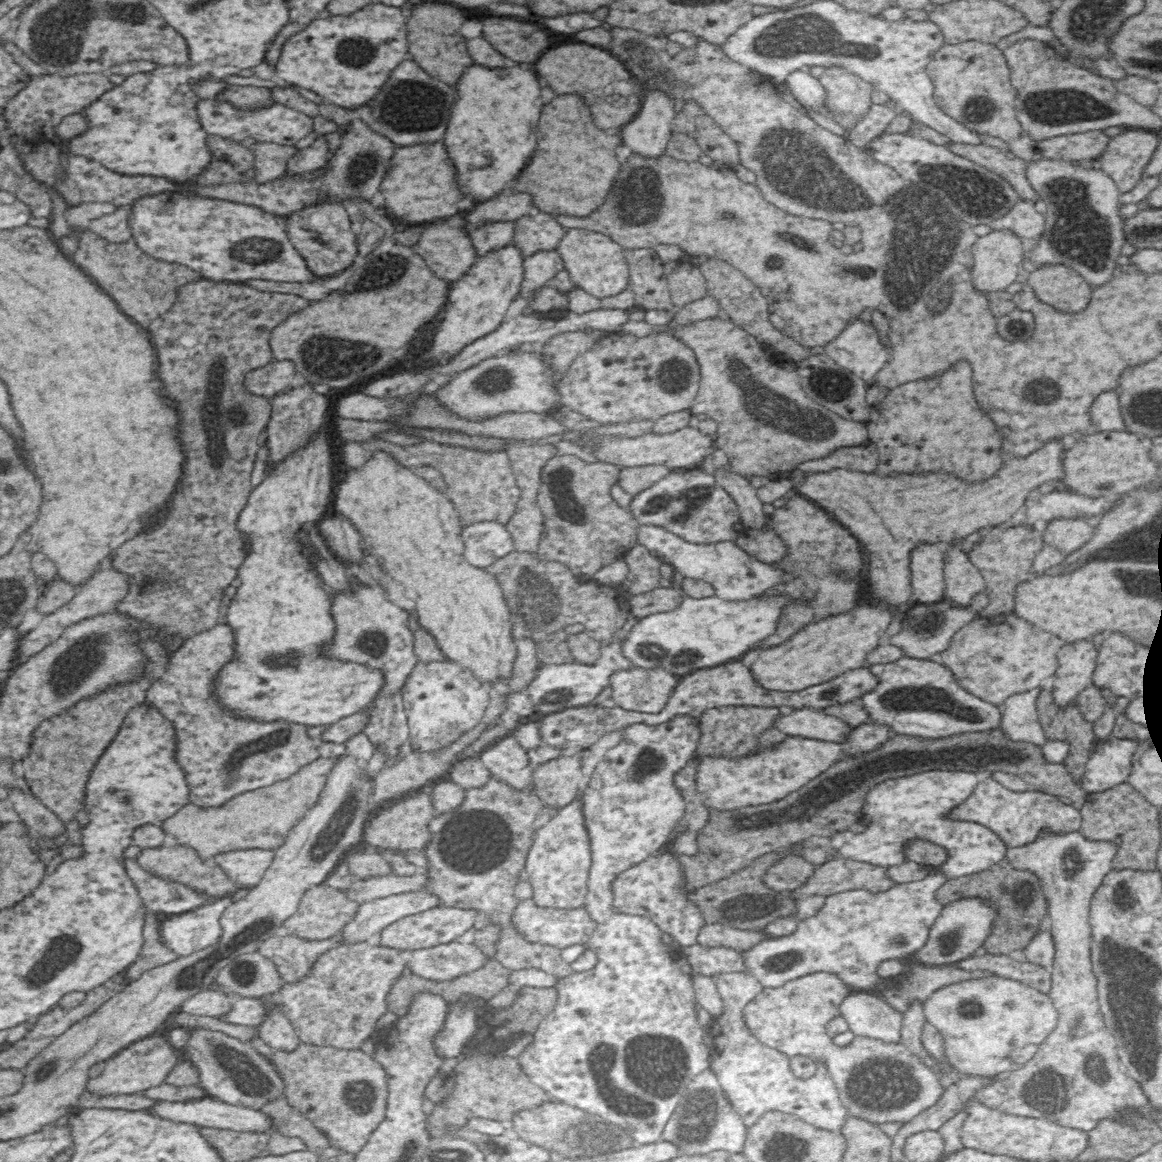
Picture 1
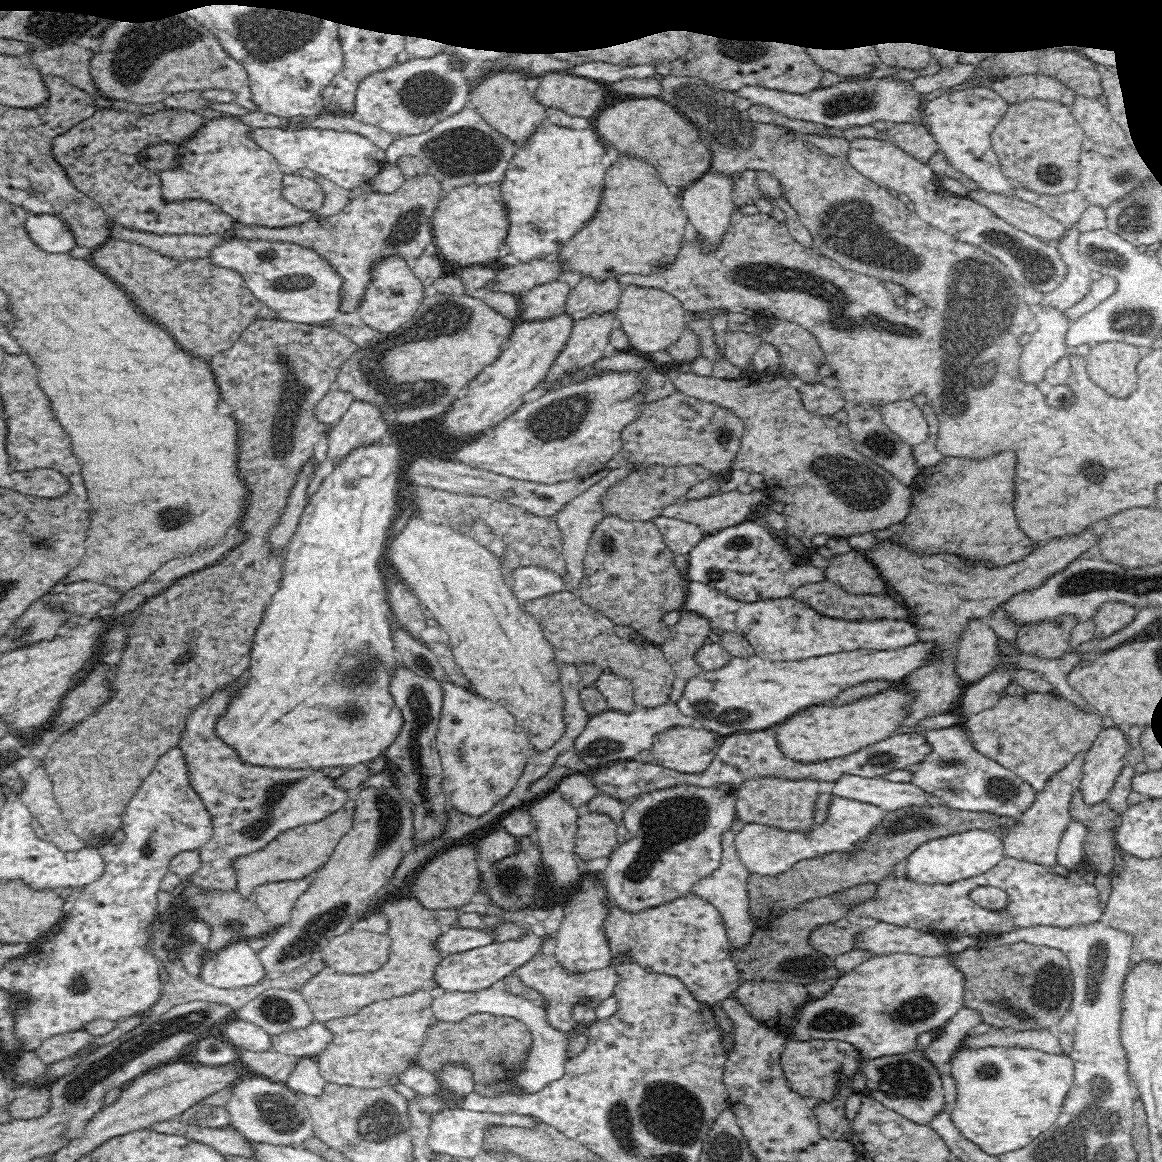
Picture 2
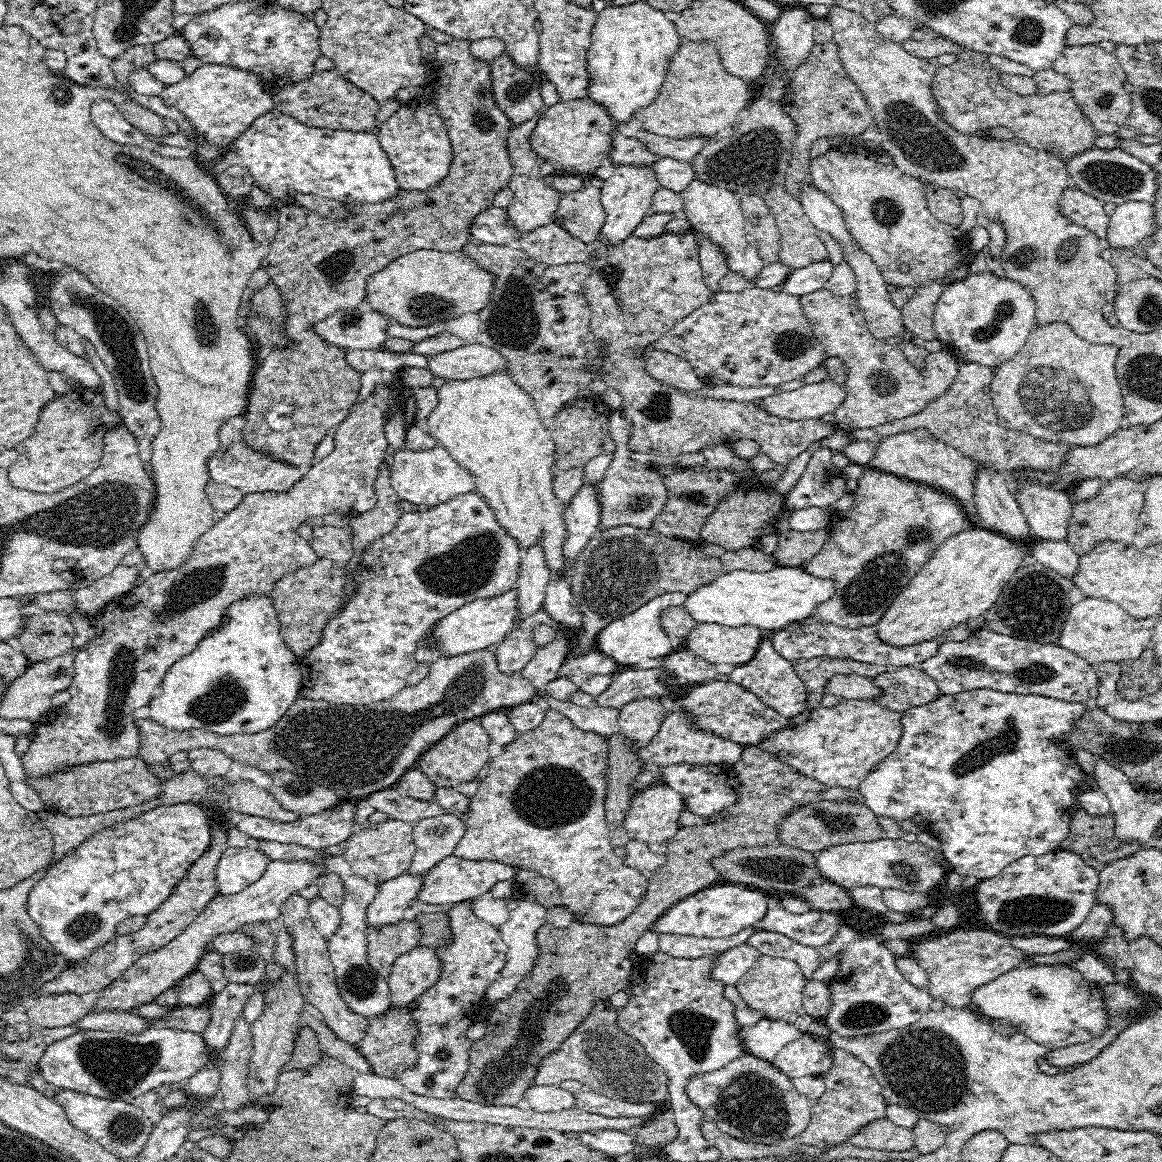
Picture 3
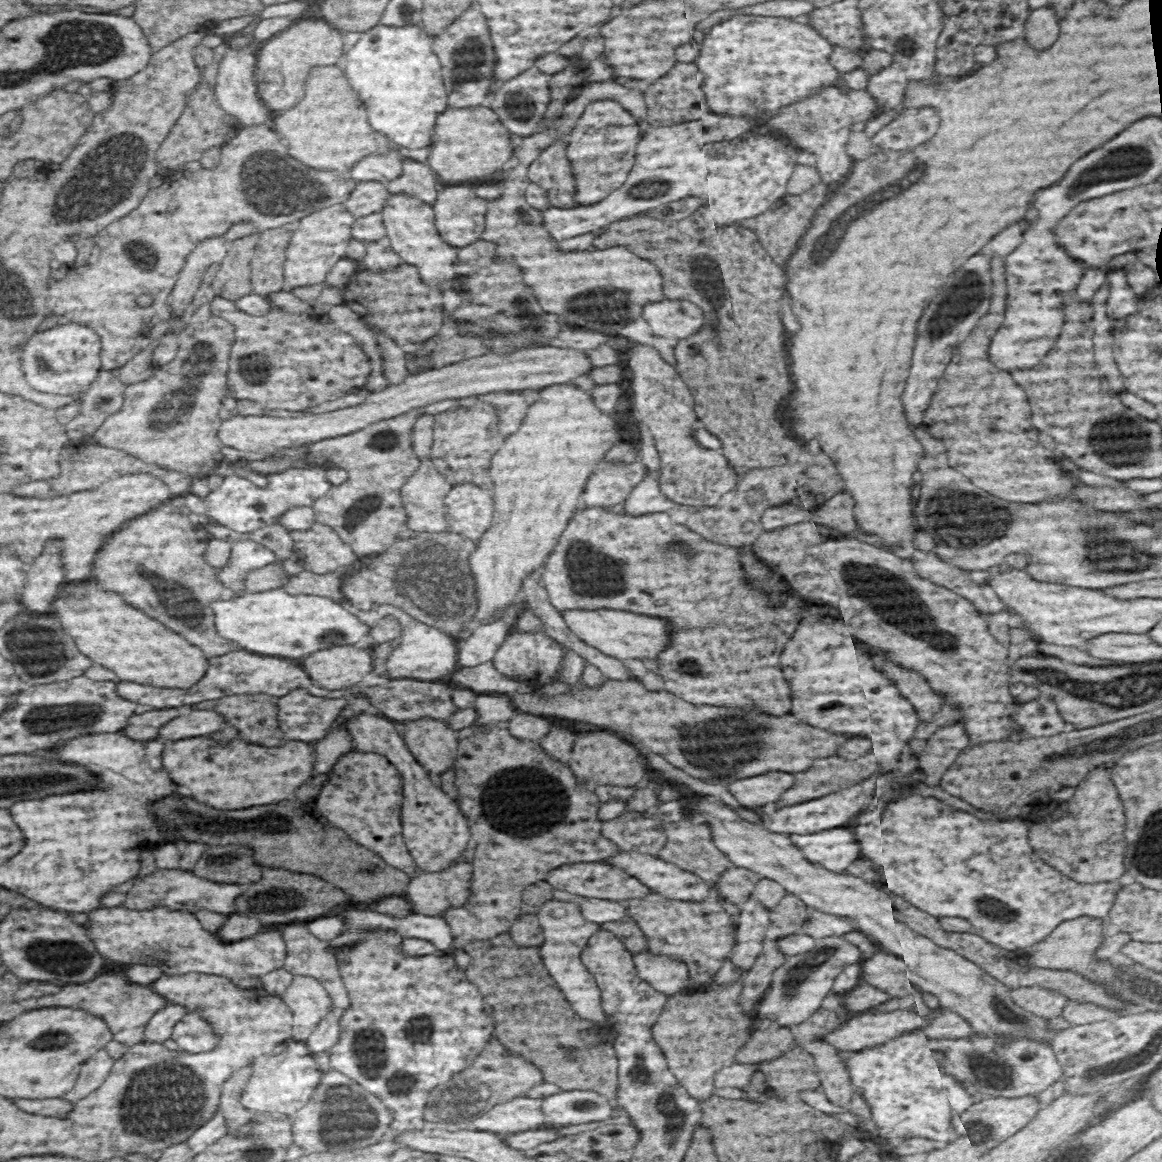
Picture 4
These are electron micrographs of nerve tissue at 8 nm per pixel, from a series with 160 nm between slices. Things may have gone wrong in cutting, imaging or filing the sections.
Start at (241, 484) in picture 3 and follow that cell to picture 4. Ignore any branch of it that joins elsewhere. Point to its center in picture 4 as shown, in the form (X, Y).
(737, 524)

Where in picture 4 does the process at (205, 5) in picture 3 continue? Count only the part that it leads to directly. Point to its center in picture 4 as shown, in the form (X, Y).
(783, 8)

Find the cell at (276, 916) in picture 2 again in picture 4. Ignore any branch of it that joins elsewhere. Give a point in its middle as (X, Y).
(752, 793)

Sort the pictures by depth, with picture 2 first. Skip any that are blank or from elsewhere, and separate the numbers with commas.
2, 1, 4, 3

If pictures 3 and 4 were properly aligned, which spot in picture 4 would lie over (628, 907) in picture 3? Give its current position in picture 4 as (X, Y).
(461, 917)

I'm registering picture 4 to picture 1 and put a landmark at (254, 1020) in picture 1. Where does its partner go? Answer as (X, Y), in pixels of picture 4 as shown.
(761, 949)

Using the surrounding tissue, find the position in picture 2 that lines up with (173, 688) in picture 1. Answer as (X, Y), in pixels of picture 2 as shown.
(208, 718)

